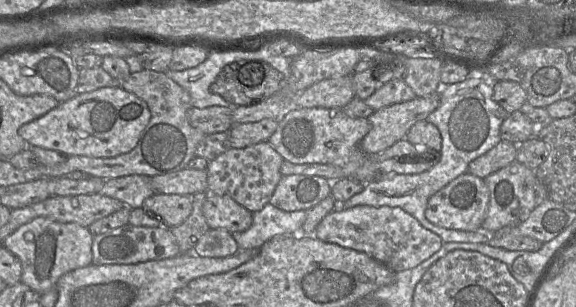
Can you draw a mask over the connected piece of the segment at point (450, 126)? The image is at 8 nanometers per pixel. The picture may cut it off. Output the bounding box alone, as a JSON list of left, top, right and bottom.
[340,72,508,243]

